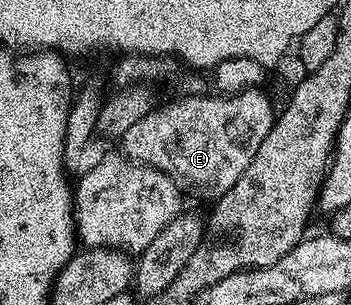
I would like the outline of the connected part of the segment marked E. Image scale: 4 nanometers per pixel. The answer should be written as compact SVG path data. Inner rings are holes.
M248 88L232 95L203 94L199 96L179 97L178 101L160 109L151 109L128 131L121 136L121 151L141 165L152 166L170 176L181 191L194 192L210 197L210 200L220 198L230 190L241 178L262 141L269 135L270 128L276 119L276 108L273 108L269 98L260 88Z

